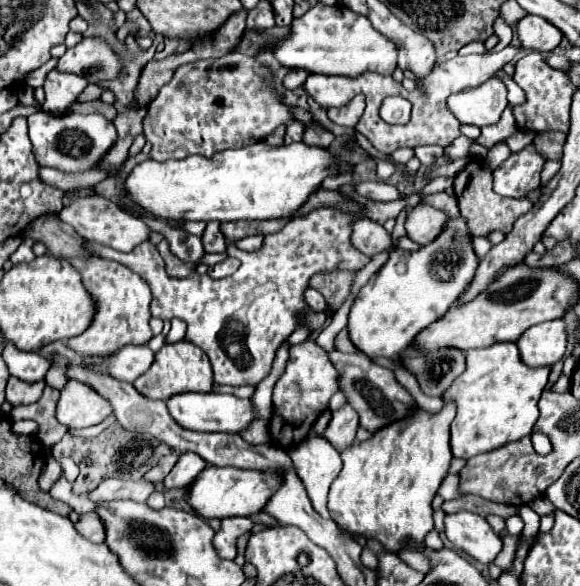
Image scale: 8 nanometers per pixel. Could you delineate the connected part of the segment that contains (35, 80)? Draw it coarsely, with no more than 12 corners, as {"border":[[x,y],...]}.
{"border":[[57,58],[29,73],[25,83],[43,87],[46,75],[56,67]]}

